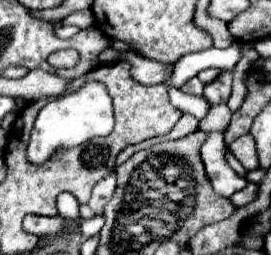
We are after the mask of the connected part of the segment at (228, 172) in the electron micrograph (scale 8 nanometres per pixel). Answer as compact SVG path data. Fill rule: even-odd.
M212 131L208 133L206 143L202 145L202 161L206 165L206 175L222 197L230 197L232 193L244 189L248 181L234 173L234 169L224 159L224 139L222 133Z

